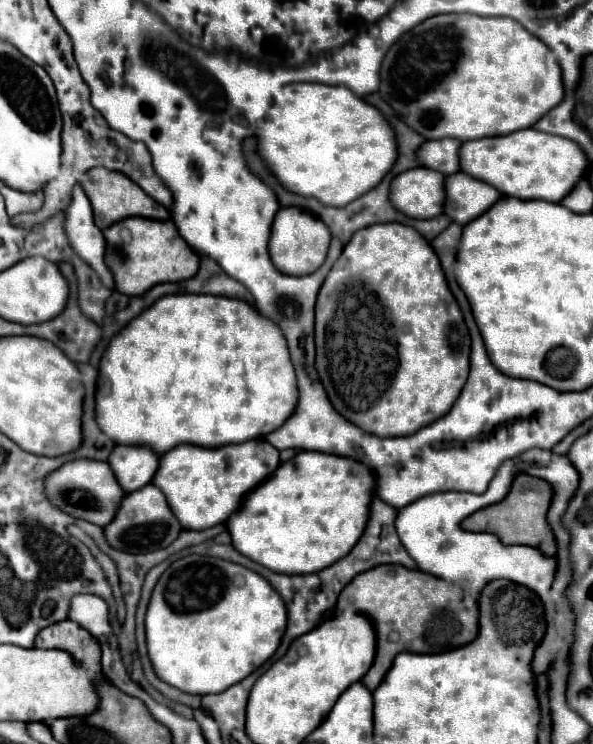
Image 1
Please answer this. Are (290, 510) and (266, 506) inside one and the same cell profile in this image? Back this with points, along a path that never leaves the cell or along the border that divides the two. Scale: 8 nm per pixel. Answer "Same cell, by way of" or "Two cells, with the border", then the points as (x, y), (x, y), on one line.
Same cell, by way of (273, 500)

